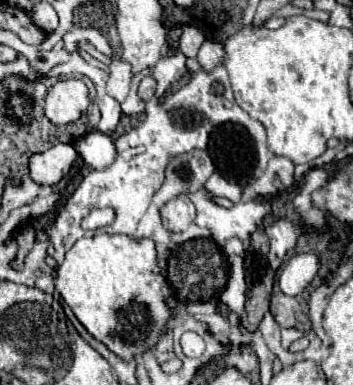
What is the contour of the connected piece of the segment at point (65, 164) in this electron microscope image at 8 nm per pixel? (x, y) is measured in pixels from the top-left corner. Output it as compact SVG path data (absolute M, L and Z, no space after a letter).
M56 144L42 154L34 154L30 158L30 178L42 186L54 186L70 170L76 156L70 144Z

